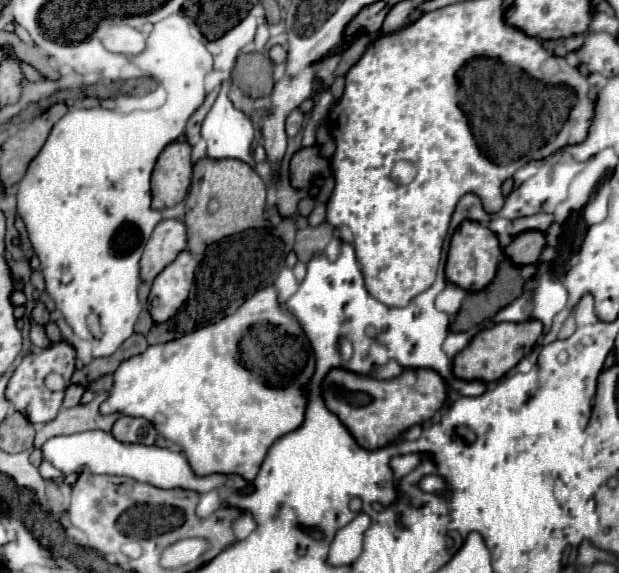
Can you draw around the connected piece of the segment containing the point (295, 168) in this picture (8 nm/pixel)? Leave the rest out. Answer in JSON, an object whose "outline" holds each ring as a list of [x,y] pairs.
{"outline":[[[316,145],[300,149],[298,153],[294,153],[294,157],[290,161],[292,187],[306,189],[314,181],[314,177],[318,177],[326,169],[328,169],[328,163],[326,163],[326,159],[320,157]]]}

